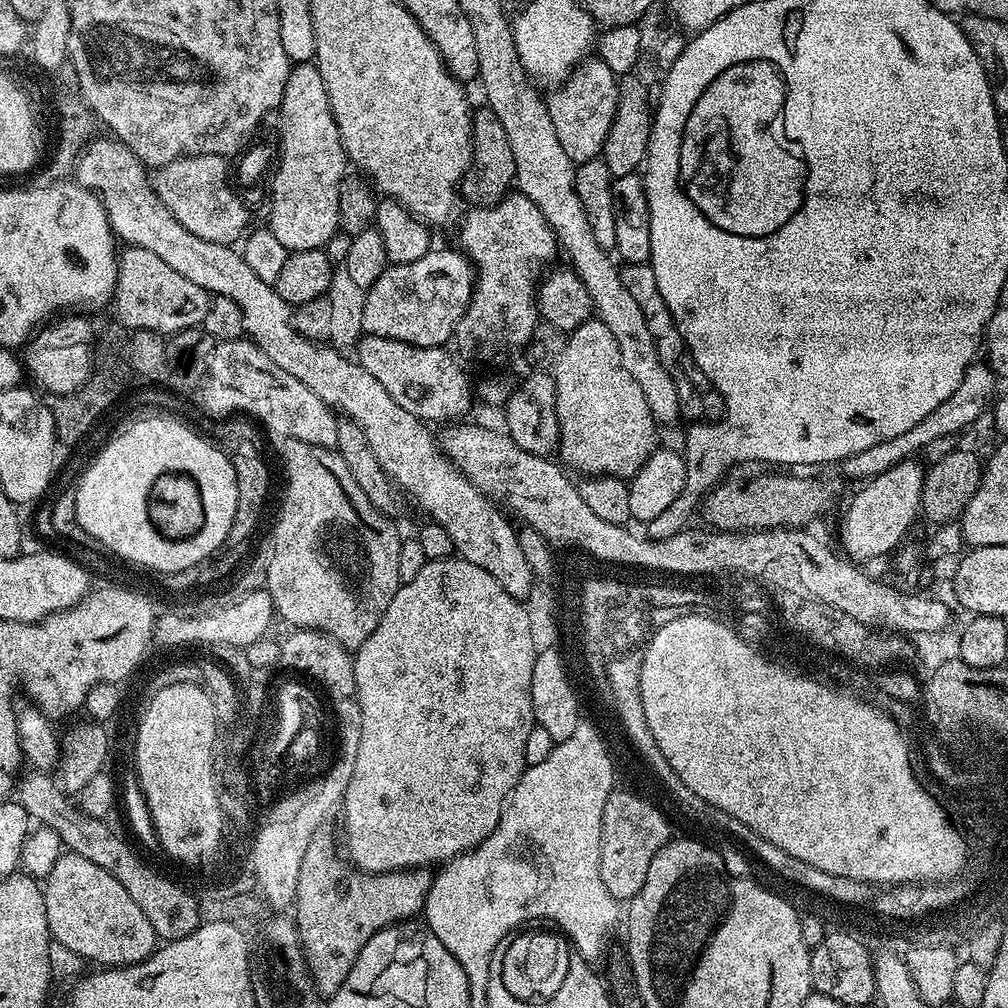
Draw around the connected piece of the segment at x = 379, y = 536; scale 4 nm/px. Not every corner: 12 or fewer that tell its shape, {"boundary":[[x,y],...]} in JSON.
{"boundary":[[279,445],[291,487],[266,591],[355,650],[402,535],[339,452]]}

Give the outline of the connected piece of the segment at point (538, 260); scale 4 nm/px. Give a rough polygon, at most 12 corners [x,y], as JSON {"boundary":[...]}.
{"boundary":[[518,190],[473,207],[461,357],[500,364],[538,323],[558,243]]}

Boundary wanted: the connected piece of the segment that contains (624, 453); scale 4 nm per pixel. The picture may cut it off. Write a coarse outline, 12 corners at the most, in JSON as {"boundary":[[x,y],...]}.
{"boundary":[[593,318],[554,369],[559,459],[632,477],[658,425]]}

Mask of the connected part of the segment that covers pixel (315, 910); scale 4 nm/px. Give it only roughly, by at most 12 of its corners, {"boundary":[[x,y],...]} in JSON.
{"boundary":[[306,846],[294,919],[324,998],[378,930],[423,913],[428,868]]}

